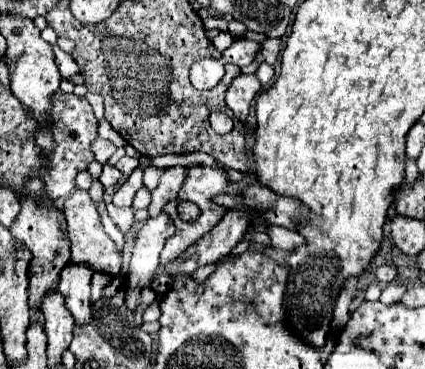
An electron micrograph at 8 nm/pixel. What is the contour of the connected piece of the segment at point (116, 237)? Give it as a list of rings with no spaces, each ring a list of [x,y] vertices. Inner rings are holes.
[[[100,203],[100,209],[98,209],[98,211],[102,211],[102,213],[100,213],[100,217],[102,217],[102,225],[106,233],[115,243],[118,252],[122,254],[125,243],[124,236],[116,225],[112,223],[112,220],[108,219],[108,215],[106,215],[106,209],[104,209],[104,207],[106,207],[106,203]]]

